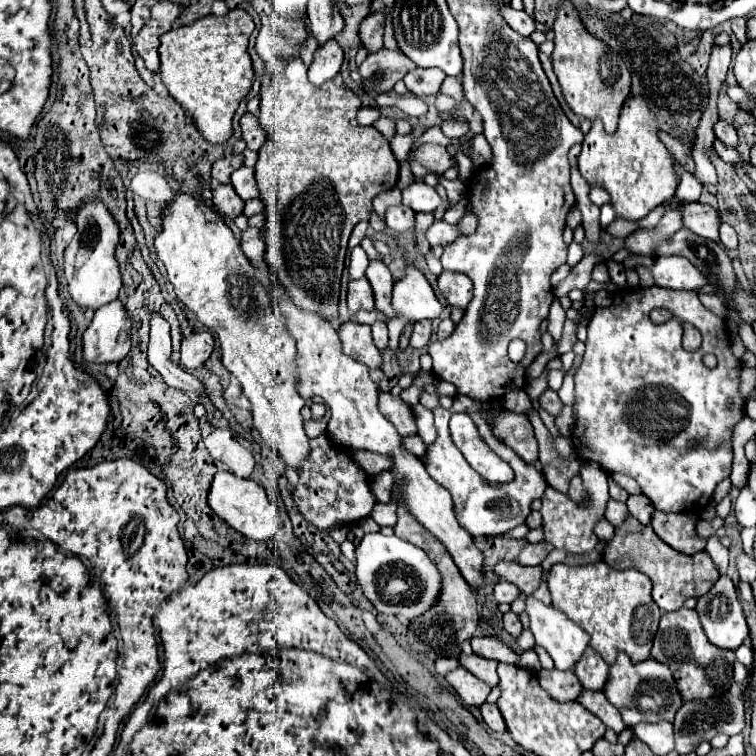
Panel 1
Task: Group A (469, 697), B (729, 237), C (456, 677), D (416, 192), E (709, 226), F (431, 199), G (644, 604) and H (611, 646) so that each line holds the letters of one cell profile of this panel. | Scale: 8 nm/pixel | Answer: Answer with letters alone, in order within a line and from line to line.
A C
B
D F
E
G H

